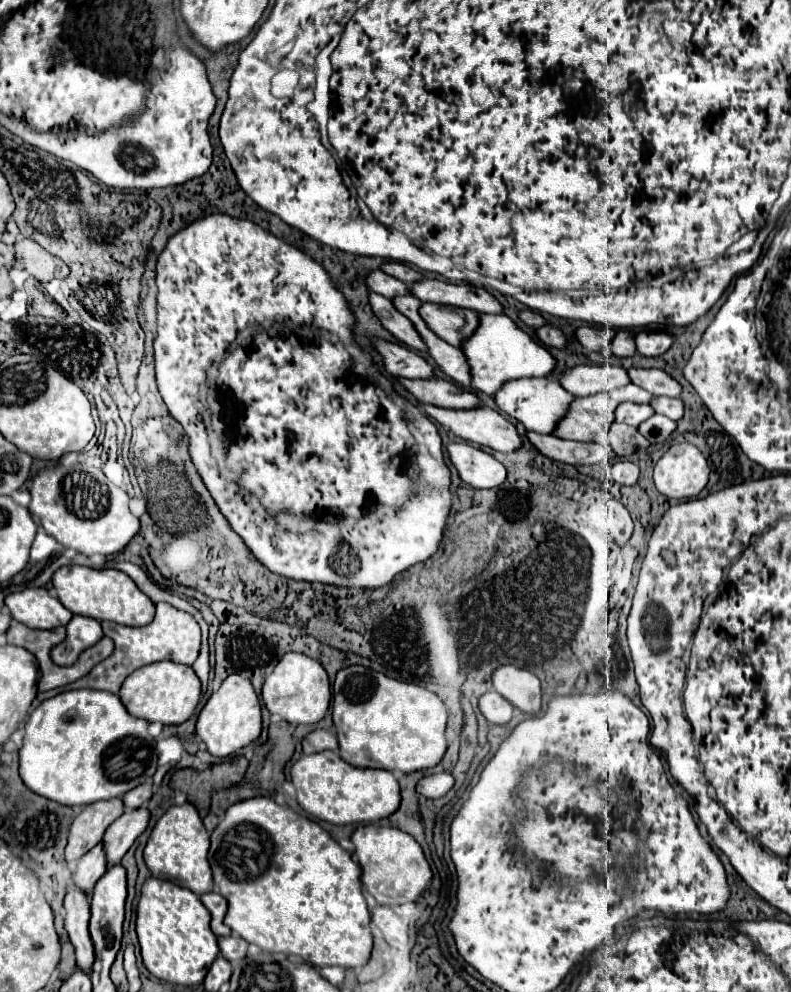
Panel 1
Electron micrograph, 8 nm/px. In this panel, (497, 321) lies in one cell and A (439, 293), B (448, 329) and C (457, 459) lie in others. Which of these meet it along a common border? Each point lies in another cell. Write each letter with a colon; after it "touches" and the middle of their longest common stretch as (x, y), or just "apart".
A: touches (489, 313)
B: touches (473, 331)
C: apart

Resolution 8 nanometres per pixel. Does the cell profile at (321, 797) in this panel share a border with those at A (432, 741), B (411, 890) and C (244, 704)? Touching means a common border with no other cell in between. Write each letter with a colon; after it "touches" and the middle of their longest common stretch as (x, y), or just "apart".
A: touches (364, 767)
B: touches (366, 822)
C: apart

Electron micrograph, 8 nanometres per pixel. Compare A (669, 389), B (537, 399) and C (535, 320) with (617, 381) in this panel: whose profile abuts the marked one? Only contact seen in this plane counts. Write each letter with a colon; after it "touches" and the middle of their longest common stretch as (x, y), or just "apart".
A: touches (628, 375)
B: touches (563, 387)
C: apart

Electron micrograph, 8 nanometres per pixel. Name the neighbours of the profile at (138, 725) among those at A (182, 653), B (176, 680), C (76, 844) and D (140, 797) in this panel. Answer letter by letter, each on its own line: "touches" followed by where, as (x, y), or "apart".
A: touches (95, 690)
B: touches (130, 712)
C: touches (101, 799)
D: touches (135, 787)

